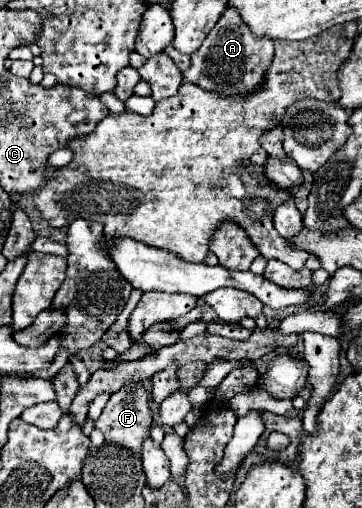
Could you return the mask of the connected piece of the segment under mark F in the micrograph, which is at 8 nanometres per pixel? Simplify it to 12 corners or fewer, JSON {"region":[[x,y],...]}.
{"region":[[141,381],[113,393],[95,421],[107,443],[135,453],[149,437]]}

